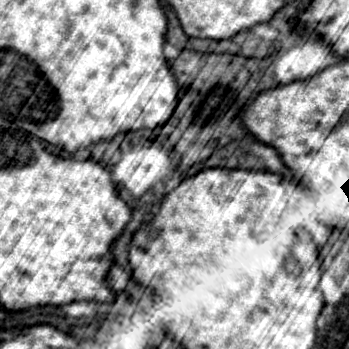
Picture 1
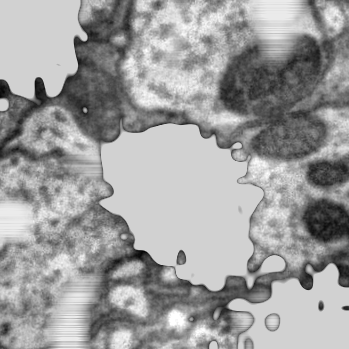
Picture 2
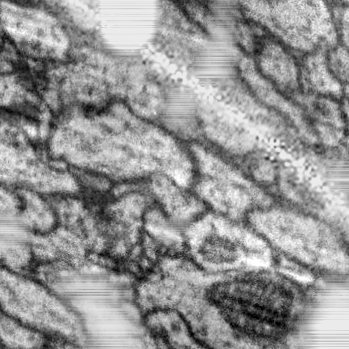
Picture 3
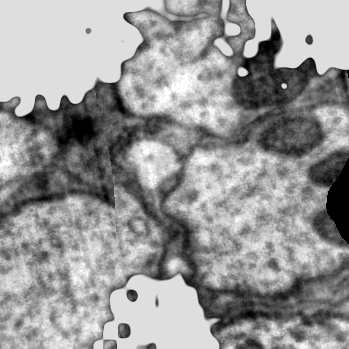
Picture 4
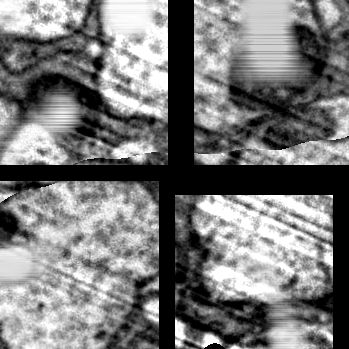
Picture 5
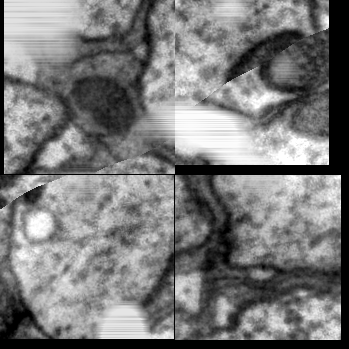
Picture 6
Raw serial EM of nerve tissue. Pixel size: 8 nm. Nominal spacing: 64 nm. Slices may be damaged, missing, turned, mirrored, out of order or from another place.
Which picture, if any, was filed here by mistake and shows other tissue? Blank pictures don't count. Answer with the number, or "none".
3

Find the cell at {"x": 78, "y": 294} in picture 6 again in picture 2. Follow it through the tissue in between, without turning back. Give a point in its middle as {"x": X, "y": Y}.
{"x": 67, "y": 223}

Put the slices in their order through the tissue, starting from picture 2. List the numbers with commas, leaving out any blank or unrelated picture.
2, 5, 6, 1, 4

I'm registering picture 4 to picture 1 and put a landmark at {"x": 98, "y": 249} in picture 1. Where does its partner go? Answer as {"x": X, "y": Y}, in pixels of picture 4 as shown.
{"x": 192, "y": 236}

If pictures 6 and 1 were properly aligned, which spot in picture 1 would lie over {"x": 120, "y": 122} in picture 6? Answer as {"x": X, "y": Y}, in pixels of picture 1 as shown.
{"x": 200, "y": 124}

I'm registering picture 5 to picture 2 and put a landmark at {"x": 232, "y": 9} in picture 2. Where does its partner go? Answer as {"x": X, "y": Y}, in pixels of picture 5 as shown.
{"x": 224, "y": 8}

